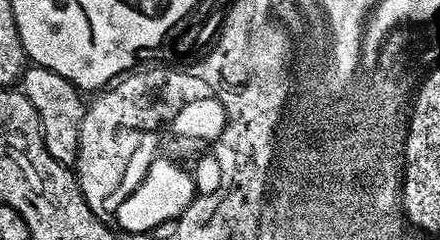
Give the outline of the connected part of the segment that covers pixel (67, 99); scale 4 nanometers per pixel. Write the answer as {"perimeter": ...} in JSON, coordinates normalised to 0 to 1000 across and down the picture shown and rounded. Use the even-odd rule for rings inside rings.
{"perimeter":[[[77,267],[59,283],[43,354],[57,404],[70,413],[89,479],[93,558],[107,629],[136,688],[164,692],[175,663],[182,613],[182,521],[189,513],[198,442],[193,421],[184,425],[186,375],[152,329],[143,329],[143,313]]]}

